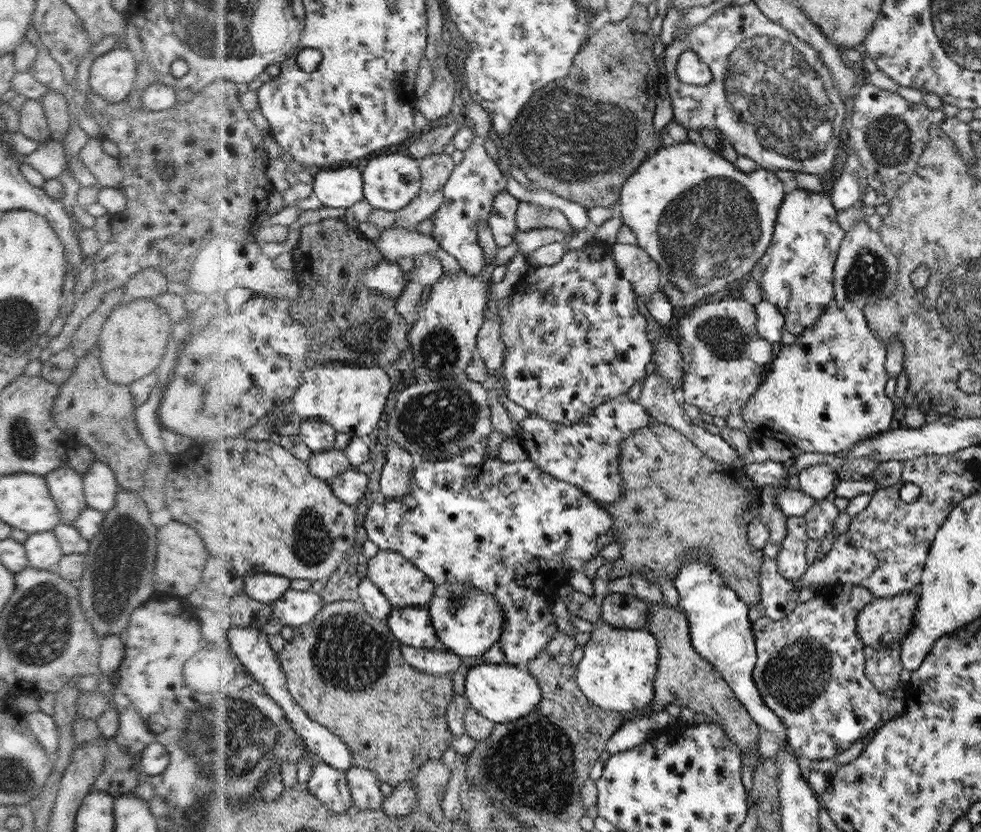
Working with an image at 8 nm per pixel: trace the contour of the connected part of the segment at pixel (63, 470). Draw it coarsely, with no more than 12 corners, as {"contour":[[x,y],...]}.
{"contour":[[70,466],[46,474],[62,523],[87,507],[83,475]]}

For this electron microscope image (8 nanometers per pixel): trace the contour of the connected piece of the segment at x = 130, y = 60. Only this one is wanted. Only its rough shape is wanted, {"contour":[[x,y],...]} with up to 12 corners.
{"contour":[[127,44],[99,55],[91,90],[120,102],[136,81],[136,58]]}

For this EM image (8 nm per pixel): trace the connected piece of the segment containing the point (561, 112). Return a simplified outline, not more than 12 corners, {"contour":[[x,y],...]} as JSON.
{"contour":[[652,20],[590,33],[504,135],[538,188],[613,206],[660,148]]}

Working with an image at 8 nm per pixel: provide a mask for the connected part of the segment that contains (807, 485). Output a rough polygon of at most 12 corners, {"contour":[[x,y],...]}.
{"contour":[[824,464],[797,473],[800,490],[826,498],[842,476]]}

